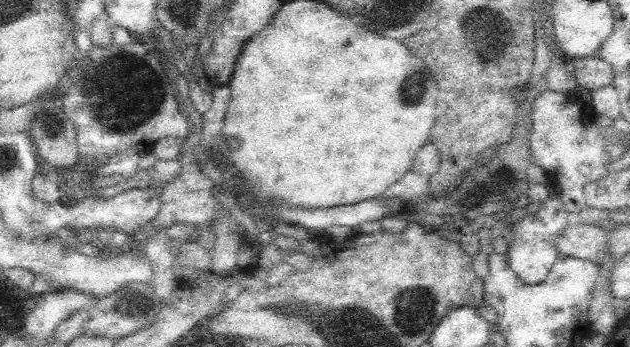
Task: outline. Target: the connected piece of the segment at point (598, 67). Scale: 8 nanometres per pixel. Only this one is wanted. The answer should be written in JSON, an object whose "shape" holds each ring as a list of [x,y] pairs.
{"shape":[[[598,54],[570,60],[579,86],[595,91],[612,84],[613,68]]]}

